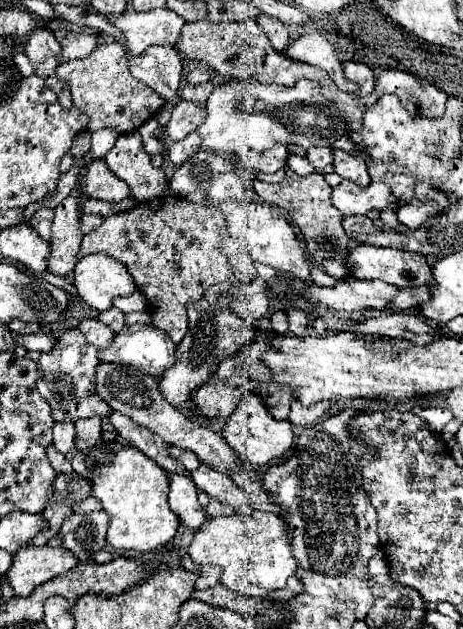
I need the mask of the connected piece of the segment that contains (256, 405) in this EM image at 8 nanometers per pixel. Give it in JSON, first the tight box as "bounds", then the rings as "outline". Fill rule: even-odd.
{"bounds":[222,396,294,466],"outline":[[[248,396],[226,420],[226,426],[222,430],[228,444],[250,464],[254,466],[266,466],[274,458],[282,458],[288,450],[294,448],[294,432],[292,424],[288,420],[274,420],[270,412],[266,412],[262,400],[258,396]]]}

